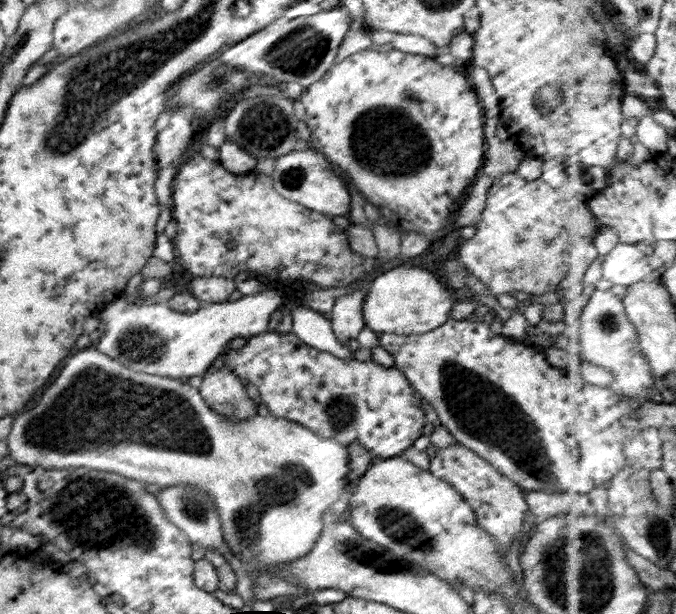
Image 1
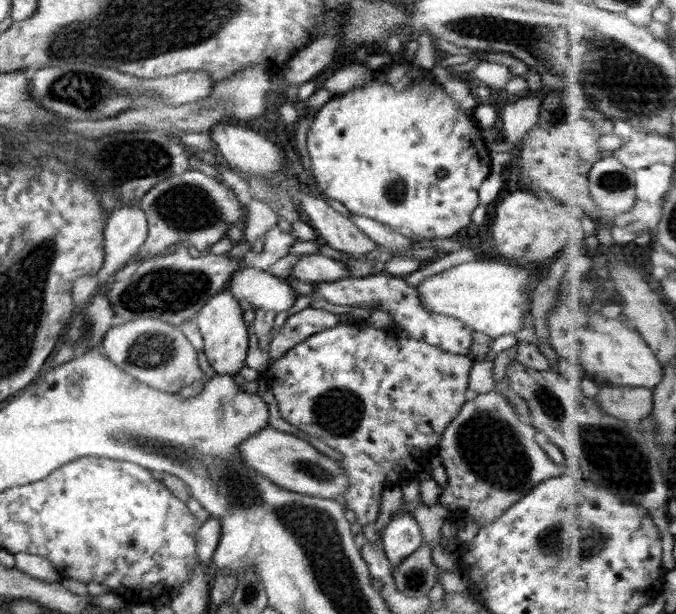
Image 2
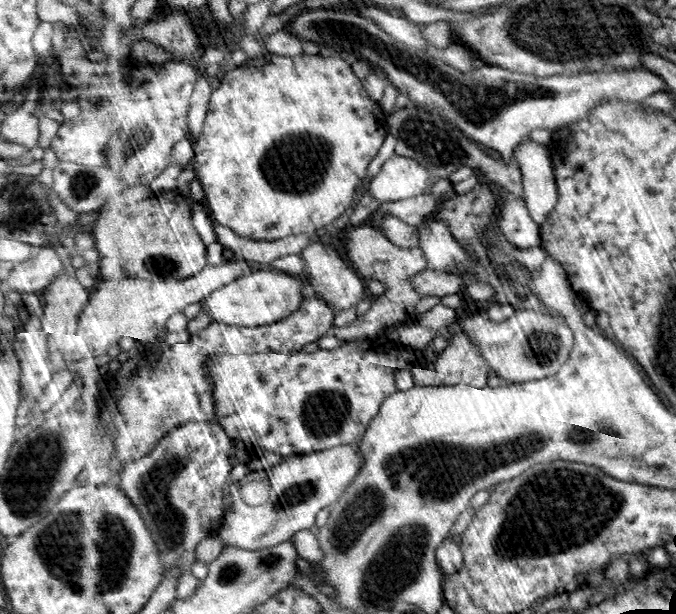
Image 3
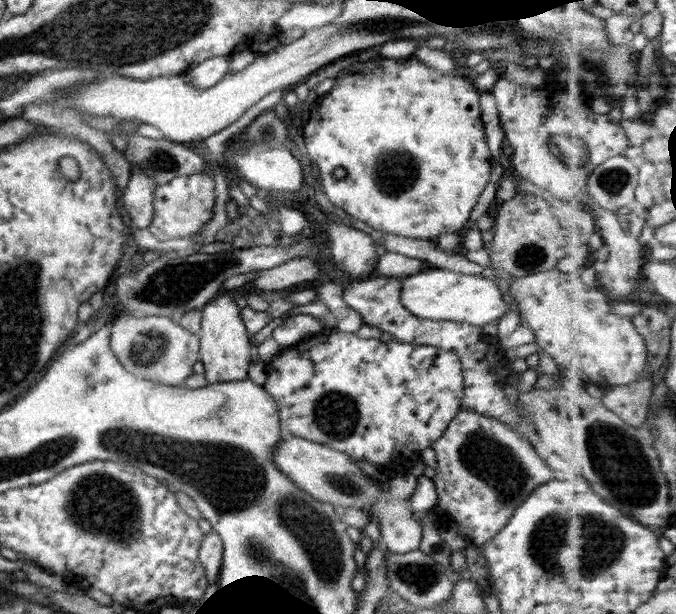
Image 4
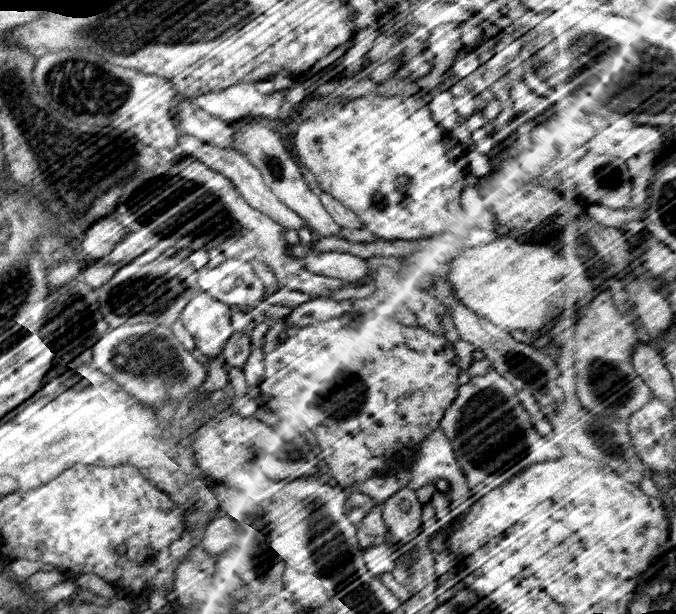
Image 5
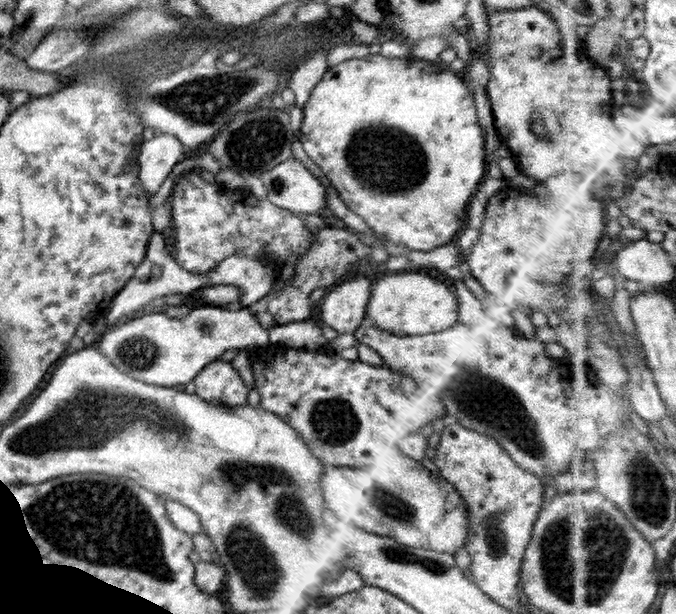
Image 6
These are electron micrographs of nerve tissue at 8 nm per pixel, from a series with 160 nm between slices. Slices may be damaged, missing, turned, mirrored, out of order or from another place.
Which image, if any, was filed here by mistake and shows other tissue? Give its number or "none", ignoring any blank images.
none

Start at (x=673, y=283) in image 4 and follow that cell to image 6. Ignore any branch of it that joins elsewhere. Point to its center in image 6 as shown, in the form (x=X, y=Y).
(x=647, y=262)

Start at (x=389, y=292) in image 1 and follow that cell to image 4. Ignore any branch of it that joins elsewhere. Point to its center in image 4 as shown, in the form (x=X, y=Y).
(x=433, y=294)

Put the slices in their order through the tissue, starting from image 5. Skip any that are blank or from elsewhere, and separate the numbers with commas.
5, 2, 4, 3, 6, 1

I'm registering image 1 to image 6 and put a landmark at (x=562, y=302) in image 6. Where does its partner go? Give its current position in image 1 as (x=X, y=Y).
(x=557, y=309)

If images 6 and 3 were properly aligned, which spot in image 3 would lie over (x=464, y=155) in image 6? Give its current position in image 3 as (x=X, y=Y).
(x=219, y=150)

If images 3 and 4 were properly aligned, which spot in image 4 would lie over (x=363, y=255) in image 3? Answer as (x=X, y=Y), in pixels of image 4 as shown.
(x=325, y=253)

